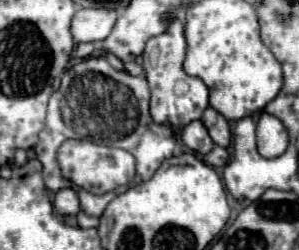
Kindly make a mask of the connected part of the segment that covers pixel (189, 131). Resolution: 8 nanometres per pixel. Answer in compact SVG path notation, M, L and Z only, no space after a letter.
M193 120L191 124L187 124L183 128L183 132L181 132L181 138L183 138L183 142L191 150L195 150L199 154L207 154L215 146L213 140L211 140L211 136L209 136L209 132L207 132L207 128L203 126L201 120Z

